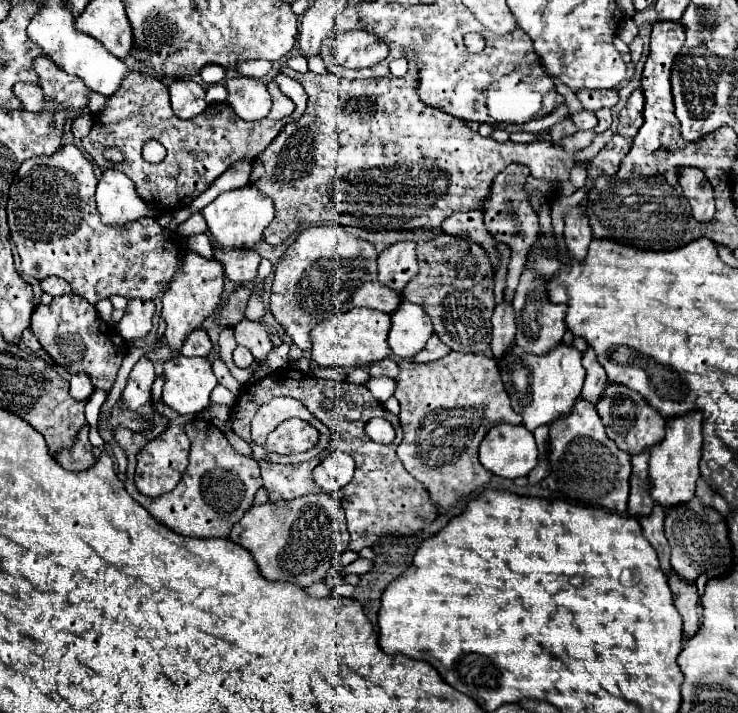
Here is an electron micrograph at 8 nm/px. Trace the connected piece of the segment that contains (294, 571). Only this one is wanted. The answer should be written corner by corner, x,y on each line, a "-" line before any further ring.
308,494
298,500
252,506
242,520
234,524
228,538
252,554
266,580
290,582
302,588
322,580
332,568
332,558
342,554
350,540
344,512
330,494

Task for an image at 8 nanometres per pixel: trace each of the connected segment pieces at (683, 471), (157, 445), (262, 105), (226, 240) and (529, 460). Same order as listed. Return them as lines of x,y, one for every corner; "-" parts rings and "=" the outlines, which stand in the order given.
690,412
688,428
686,428
686,416
678,416
674,420
668,420
664,442
650,448
648,482
650,482
652,500
656,504
660,504
664,510
670,506
690,502
694,496
696,480
700,476
700,472
698,472
700,456
702,456
702,414
=
166,430
138,452
136,488
146,496
160,496
170,492
188,466
190,440
186,432
182,438
=
230,78
226,80
226,92
226,102
242,120
262,120
272,108
272,96
268,94
266,84
256,78
=
248,184
244,188
236,188
236,190
220,194
214,202
210,202
202,210
202,216
206,218
208,230
212,232
216,244
220,244
224,248
248,246
248,250
252,250
252,246
262,240
264,228
274,218
274,204
258,188
254,188
252,184
=
496,424
480,444
480,462
500,478
526,476
538,464
538,448
524,426

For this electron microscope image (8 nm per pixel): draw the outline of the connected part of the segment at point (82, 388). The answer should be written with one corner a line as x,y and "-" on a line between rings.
76,374
70,378
70,396
78,402
88,400
92,396
92,386
90,386
90,378
86,374

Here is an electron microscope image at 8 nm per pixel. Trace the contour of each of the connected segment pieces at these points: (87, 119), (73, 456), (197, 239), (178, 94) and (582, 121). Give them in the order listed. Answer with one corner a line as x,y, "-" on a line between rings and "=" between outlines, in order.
91,113
76,118
76,120
72,122
72,136
74,136
74,138
84,138
84,136
90,132
90,126
94,124
93,120
94,117
=
82,426
82,432
78,432
78,436
74,438
74,444
70,450
58,450
52,456
66,470
90,468
94,464
94,456
92,456
92,444
88,442
86,426
=
206,234
190,236
190,238
188,238
188,248
194,250
196,254
204,256
204,258
214,258
214,256
212,256
212,244
210,244
210,238
208,238
=
176,80
168,88
172,110
178,118
194,118
204,112
206,90
192,80
=
580,110
572,116
572,122
576,124
578,130
592,130
596,124
598,124
598,118
594,112
590,110

